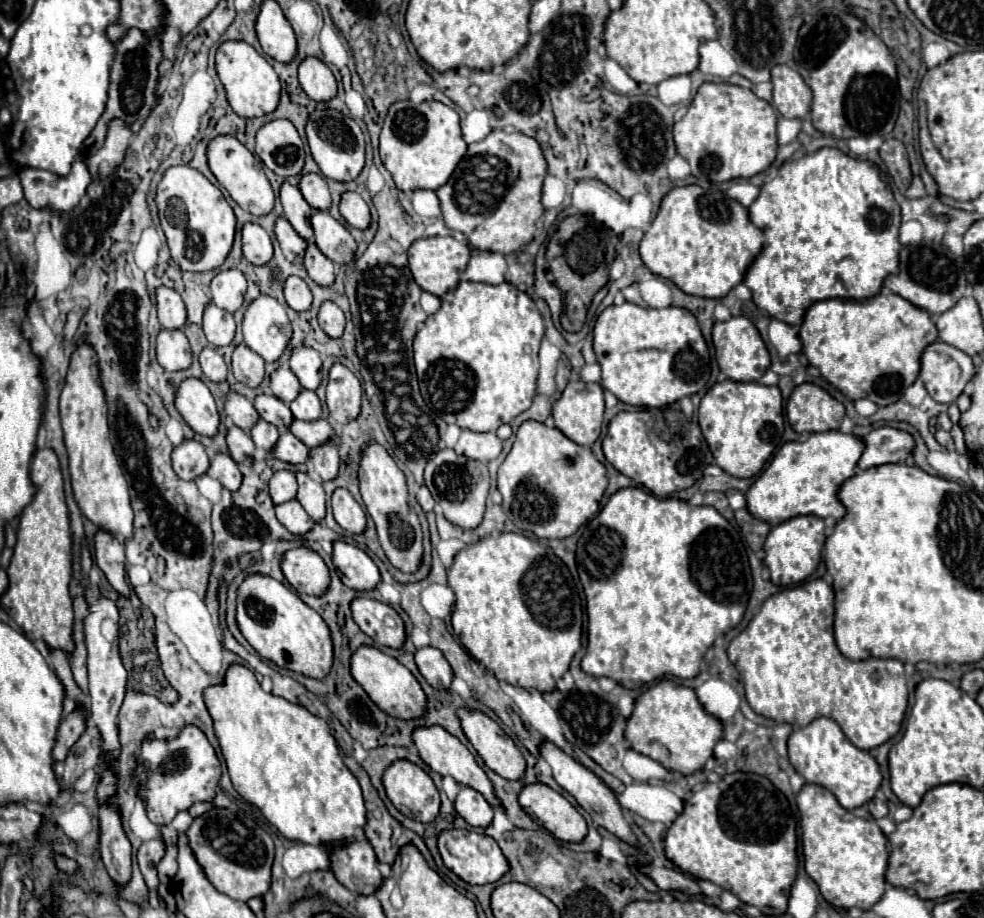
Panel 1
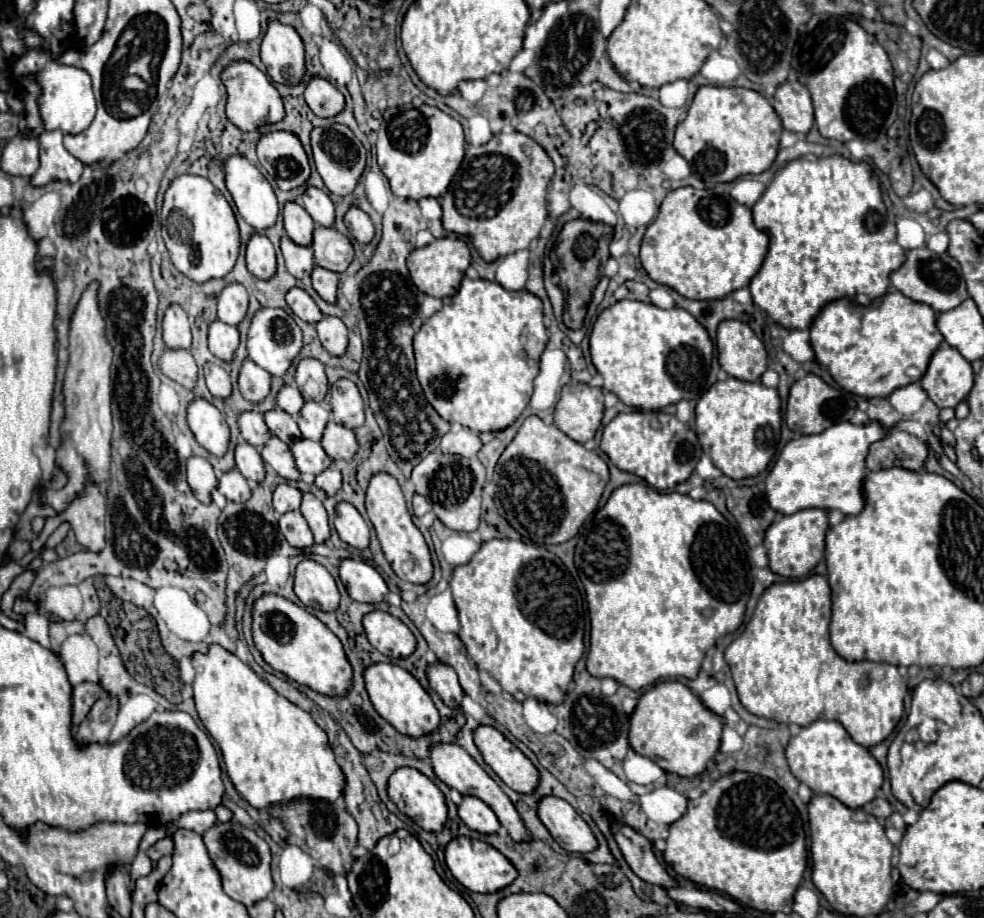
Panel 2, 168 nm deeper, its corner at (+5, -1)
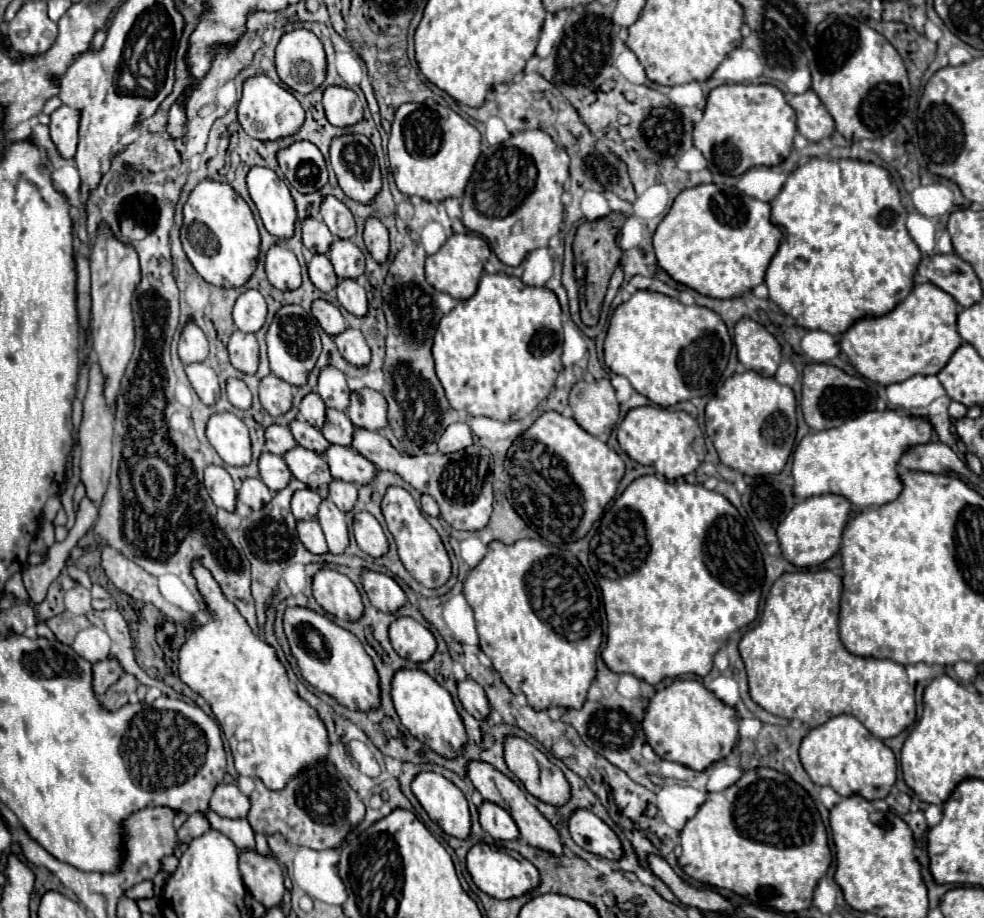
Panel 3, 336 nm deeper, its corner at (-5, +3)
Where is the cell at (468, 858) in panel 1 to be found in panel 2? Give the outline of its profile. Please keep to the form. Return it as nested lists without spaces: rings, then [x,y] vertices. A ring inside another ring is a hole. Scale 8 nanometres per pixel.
[[[458,836],[454,840],[448,842],[446,850],[444,850],[444,856],[446,856],[446,866],[450,868],[452,876],[468,890],[472,892],[480,892],[480,894],[488,894],[488,892],[496,892],[504,886],[508,886],[516,876],[516,868],[508,862],[508,858],[494,850],[494,846],[482,842],[482,840],[472,840],[472,838],[466,838],[466,836]]]

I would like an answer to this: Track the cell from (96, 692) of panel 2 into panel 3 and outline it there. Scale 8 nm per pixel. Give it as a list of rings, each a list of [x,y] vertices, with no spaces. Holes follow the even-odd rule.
[[[106,658],[94,664],[94,692],[98,696],[102,696],[106,692],[108,686],[112,686],[120,674],[122,674],[122,666],[120,662],[116,662],[116,658]]]

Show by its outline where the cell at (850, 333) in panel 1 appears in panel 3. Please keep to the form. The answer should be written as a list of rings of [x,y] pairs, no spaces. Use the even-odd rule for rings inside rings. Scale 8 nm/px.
[[[918,284],[914,290],[888,314],[880,318],[862,318],[840,336],[840,350],[850,358],[858,374],[878,384],[904,382],[916,374],[938,374],[962,338],[956,330],[958,304],[934,284]]]

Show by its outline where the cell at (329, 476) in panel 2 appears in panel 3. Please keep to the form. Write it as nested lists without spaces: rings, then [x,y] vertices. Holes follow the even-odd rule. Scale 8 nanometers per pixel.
[[[332,480],[332,484],[330,484],[330,500],[332,500],[342,512],[350,512],[350,510],[354,508],[356,496],[358,496],[356,484]]]

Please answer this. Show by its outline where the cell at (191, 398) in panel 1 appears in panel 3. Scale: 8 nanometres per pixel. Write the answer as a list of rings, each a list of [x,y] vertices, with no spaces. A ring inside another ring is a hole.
[[[214,414],[208,420],[206,426],[206,436],[218,456],[228,464],[228,466],[248,466],[252,460],[252,446],[250,446],[250,436],[246,424],[230,414]]]

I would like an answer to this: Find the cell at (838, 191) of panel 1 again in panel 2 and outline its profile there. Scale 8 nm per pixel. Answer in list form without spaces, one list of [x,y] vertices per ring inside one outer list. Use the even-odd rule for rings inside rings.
[[[840,154],[788,162],[776,172],[776,178],[752,206],[752,218],[754,224],[770,236],[770,248],[748,288],[754,304],[784,328],[808,330],[818,310],[838,298],[870,304],[874,298],[886,294],[890,274],[898,270],[906,258],[906,252],[896,242],[896,224],[894,218],[888,218],[872,166],[866,162],[852,162]]]

